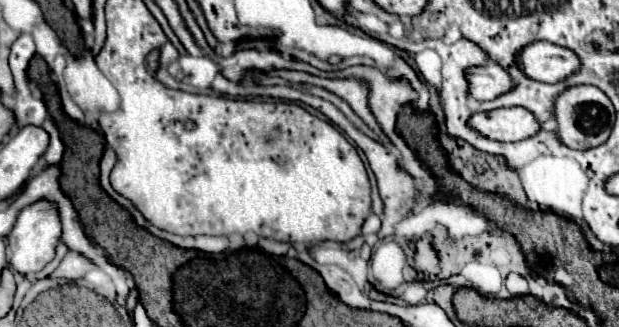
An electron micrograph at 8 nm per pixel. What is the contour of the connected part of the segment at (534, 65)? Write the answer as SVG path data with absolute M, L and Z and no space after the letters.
M541 40L523 48L519 54L519 64L529 78L539 82L567 80L567 76L581 68L581 60L575 52Z

